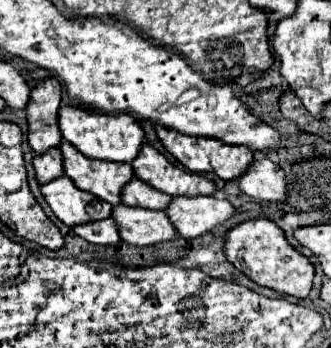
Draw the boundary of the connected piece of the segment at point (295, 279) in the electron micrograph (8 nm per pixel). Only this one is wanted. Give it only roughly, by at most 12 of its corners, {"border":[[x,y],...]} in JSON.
{"border":[[270,219],[228,231],[226,257],[258,285],[308,297],[314,265]]}

